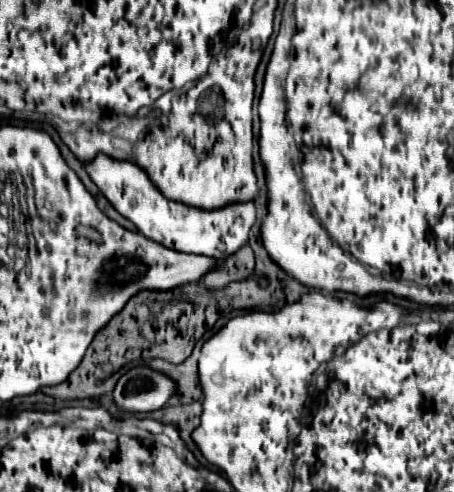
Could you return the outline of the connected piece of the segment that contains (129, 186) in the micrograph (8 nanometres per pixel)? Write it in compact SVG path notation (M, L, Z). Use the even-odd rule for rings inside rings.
M97 154L95 160L85 164L85 170L89 172L91 180L99 186L99 190L107 196L107 200L117 208L117 212L129 218L143 236L179 252L203 254L213 256L217 260L225 260L247 244L249 232L257 218L255 202L229 204L211 212L173 202L151 184L143 168L129 160L115 160L111 156Z

